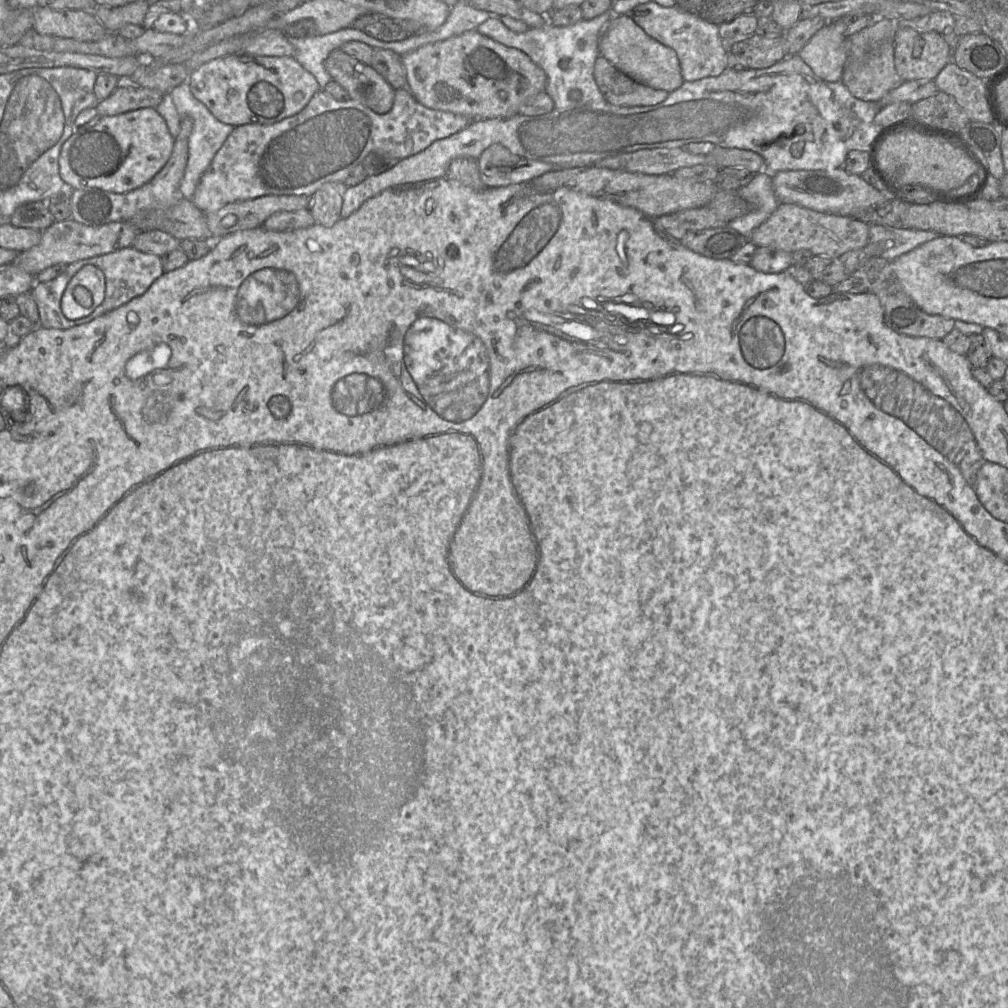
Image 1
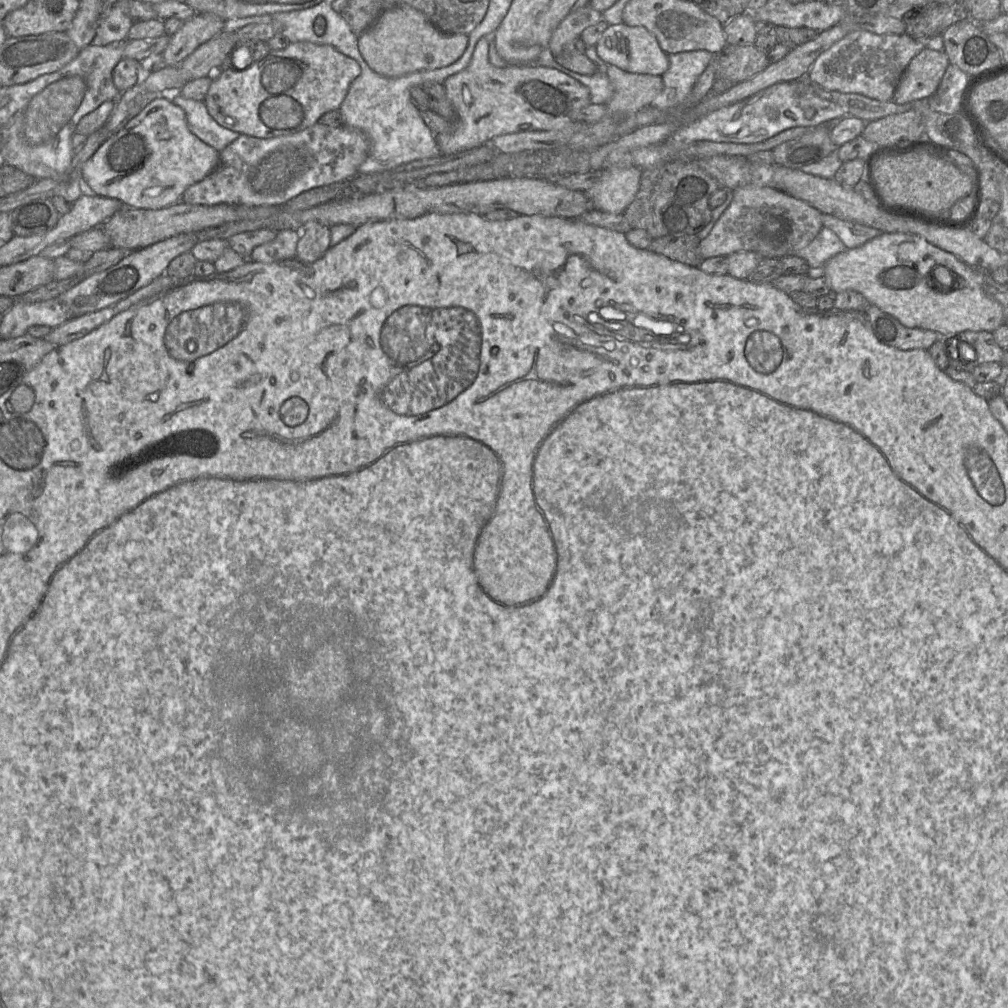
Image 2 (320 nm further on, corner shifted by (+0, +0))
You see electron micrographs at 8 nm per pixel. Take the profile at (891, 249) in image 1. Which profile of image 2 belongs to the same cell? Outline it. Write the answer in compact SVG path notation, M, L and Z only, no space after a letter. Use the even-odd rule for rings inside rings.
M822 214L822 224L841 239L846 249L859 247L881 233L875 228L842 220L830 214Z

